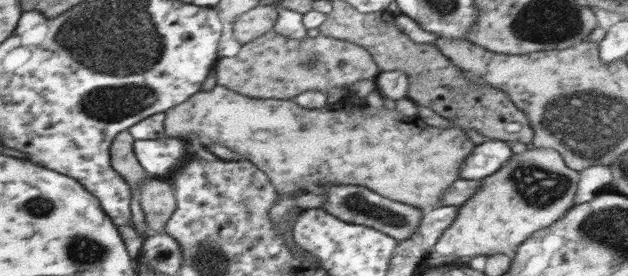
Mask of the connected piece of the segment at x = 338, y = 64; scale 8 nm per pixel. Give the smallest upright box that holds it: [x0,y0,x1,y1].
[215,29,378,100]

